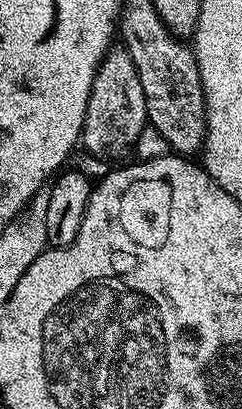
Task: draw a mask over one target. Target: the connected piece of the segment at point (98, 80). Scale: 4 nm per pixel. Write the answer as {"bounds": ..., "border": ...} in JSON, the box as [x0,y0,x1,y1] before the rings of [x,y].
{"bounds":[81,47,149,161],"border":[[[113,47],[105,55],[105,59],[99,65],[99,70],[93,81],[89,103],[85,111],[85,123],[81,138],[82,148],[87,148],[95,157],[103,161],[115,161],[123,157],[139,141],[143,128],[148,128],[149,122],[145,111],[145,91],[141,91],[141,78],[137,75],[137,67],[133,67],[133,55],[122,47]]]}

